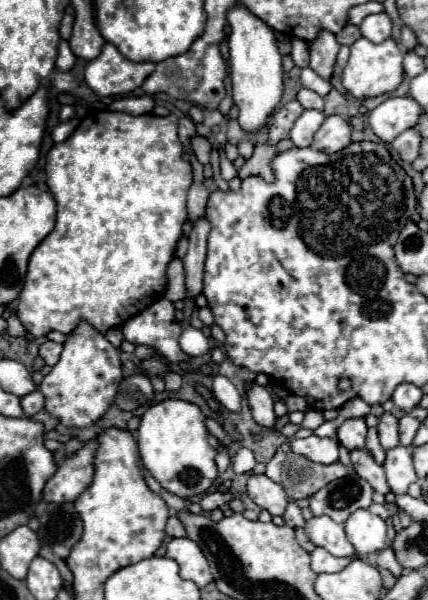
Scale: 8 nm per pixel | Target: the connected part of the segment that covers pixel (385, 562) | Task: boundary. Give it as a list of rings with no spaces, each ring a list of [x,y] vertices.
[[[392,548],[382,550],[382,552],[378,554],[378,562],[380,562],[380,566],[382,566],[382,568],[388,568],[396,578],[402,574],[402,566],[398,564],[398,560],[396,560],[396,556],[394,556]]]

